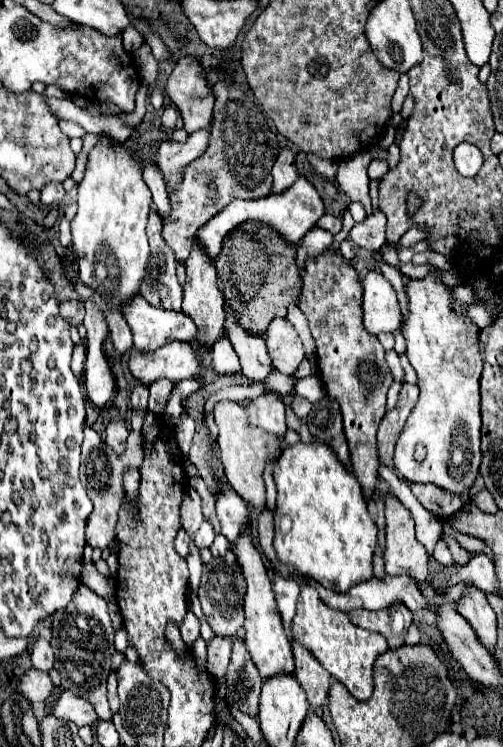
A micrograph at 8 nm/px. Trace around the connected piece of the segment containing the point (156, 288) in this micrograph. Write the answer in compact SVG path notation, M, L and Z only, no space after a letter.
M151 212L149 216L149 246L151 246L149 276L145 284L141 284L139 294L155 308L181 312L183 286L177 282L175 254L161 238L161 226L163 224L157 212Z

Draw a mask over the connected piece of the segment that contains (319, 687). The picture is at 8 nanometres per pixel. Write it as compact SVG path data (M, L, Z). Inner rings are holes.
M297 642L293 644L293 656L295 656L295 678L299 678L299 686L307 694L309 708L315 712L327 700L327 692L331 686L331 674L323 670L319 662Z

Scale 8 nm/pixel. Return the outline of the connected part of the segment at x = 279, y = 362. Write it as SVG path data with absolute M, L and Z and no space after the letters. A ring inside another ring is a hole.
M287 318L271 320L265 332L265 342L275 370L283 374L295 374L297 366L305 358L305 352L291 322Z

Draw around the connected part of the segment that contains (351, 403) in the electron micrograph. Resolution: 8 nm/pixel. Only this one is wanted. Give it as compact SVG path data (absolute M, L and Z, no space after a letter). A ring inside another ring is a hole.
M327 248L317 258L307 258L303 288L297 306L309 320L309 330L317 342L317 362L321 382L329 396L339 402L345 436L349 442L355 476L367 498L373 496L377 482L377 442L375 434L385 416L385 396L393 376L385 364L385 350L375 336L363 328L363 290L355 268L339 250Z

